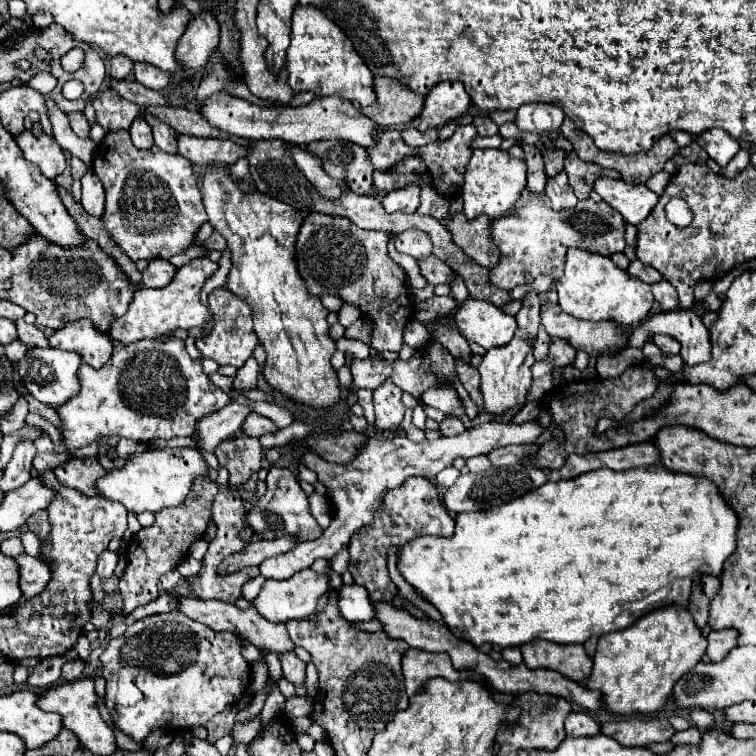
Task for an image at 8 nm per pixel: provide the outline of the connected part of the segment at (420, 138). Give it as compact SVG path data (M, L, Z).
M405 128L405 130L401 132L403 142L409 144L409 146L413 146L413 148L425 146L425 144L437 140L437 134L439 134L439 132L437 132L435 128L429 128L429 130L425 130L425 132L419 132L417 128Z

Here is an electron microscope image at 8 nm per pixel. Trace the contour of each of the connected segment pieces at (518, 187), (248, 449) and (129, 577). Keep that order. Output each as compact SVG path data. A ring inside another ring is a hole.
M495 148L473 150L473 156L467 164L465 182L461 186L461 198L465 200L465 216L467 218L477 218L481 214L489 218L503 216L513 208L513 204L521 196L521 190L527 186L525 178L527 178L525 160L513 158L507 152Z
M237 430L233 438L225 438L225 442L217 446L215 456L219 464L229 470L229 488L241 490L243 482L249 480L249 476L263 464L263 446L259 438L247 436L243 430Z
M209 476L197 478L189 492L189 498L185 498L185 502L181 506L169 508L169 510L161 510L155 514L155 524L149 528L141 528L133 540L127 546L127 568L123 572L123 576L119 578L119 590L123 596L122 612L127 616L141 606L141 604L149 604L157 598L157 580L167 572L177 568L187 552L189 546L195 542L195 538L199 538L207 526L209 526L209 518L211 518L211 506L218 493L218 487Z

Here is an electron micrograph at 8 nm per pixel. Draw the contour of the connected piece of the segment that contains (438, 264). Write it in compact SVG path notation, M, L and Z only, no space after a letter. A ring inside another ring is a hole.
M433 254L429 258L417 260L417 264L419 264L419 270L427 278L429 284L449 284L451 268L445 262L441 262L439 258L435 258Z

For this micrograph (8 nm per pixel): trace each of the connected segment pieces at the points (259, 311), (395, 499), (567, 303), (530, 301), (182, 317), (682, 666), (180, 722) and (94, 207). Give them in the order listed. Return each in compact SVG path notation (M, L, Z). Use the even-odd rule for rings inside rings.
M219 166L207 170L201 194L209 224L225 236L227 248L233 254L233 266L225 286L247 300L253 310L255 334L267 352L267 362L263 366L265 380L271 388L277 388L295 402L317 408L335 406L341 392L337 372L329 362L335 352L335 342L327 332L329 310L319 298L307 292L293 262L303 214L257 190L245 196L237 188L237 180L229 176L229 170Z
M419 476L407 478L399 488L389 490L381 502L381 506L375 510L375 518L369 526L363 526L351 536L349 544L349 572L353 574L355 584L367 588L369 598L373 602L377 600L393 600L397 594L397 586L389 580L387 572L387 548L389 546L403 546L411 538L433 534L433 536L451 536L455 528L453 518L449 512L445 512L441 500L437 498L435 486Z
M579 248L567 250L565 272L555 282L555 286L559 292L559 308L573 318L589 322L613 320L617 326L639 326L641 320L647 320L649 310L655 302L649 284L629 276L609 256Z
M527 292L521 300L521 310L515 314L517 318L517 330L515 336L509 344L491 348L479 366L481 372L481 392L485 398L485 410L489 414L501 414L513 406L523 406L525 404L525 394L531 386L531 364L535 362L533 358L533 340L539 330L539 308L541 308L541 298L537 292Z
M207 256L201 258L193 258L191 262L187 262L185 266L177 268L173 280L165 286L165 288L139 288L135 292L135 300L129 306L129 312L121 318L117 318L117 322L113 322L113 326L109 326L109 338L113 342L119 344L131 344L143 338L159 338L163 334L175 332L179 328L189 330L189 328L203 328L209 320L211 320L211 312L209 308L205 308L199 300L199 292L205 284L205 280L217 270L217 262L211 262Z
M663 606L663 610L653 610L653 614L639 618L633 626L599 638L587 686L603 694L607 712L649 714L667 702L675 680L701 662L705 650L707 638L693 622L689 608Z
M181 612L155 614L135 622L123 636L109 640L99 660L107 682L105 706L111 714L111 724L135 742L143 742L151 730L167 730L175 734L195 726L205 726L215 714L239 702L249 684L249 664L241 656L237 636L233 632L213 632L209 626L189 620Z
M87 170L85 176L81 178L81 184L83 184L81 196L83 208L93 216L101 216L105 208L105 188L101 186L101 180L97 178L97 174L93 174L93 170Z

